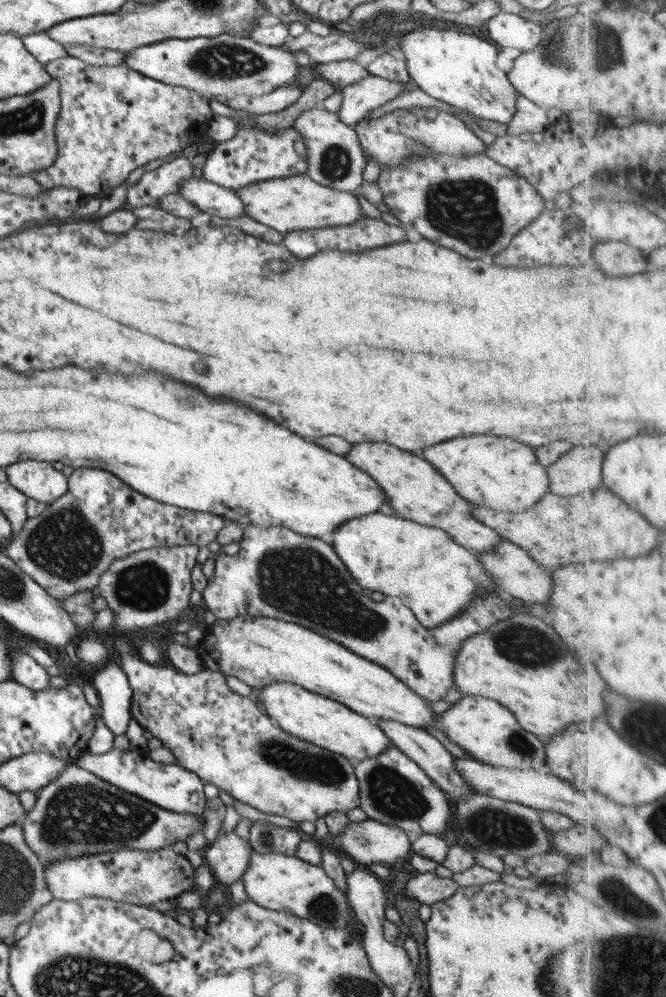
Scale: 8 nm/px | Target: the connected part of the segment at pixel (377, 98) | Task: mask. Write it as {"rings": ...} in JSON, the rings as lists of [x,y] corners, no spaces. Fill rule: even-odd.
{"rings":[[[367,75],[365,78],[344,86],[340,91],[342,96],[341,107],[337,116],[351,128],[359,120],[365,118],[370,110],[379,108],[381,104],[393,100],[403,90],[407,82],[383,81],[375,75]]]}

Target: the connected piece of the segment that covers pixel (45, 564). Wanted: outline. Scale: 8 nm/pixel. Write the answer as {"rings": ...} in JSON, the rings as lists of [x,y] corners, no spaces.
{"rings":[[[75,468],[67,482],[66,491],[58,499],[44,505],[39,516],[26,518],[25,526],[12,537],[11,544],[4,551],[11,562],[58,603],[75,591],[91,591],[114,560],[153,547],[197,545],[200,548],[214,540],[224,525],[225,520],[219,516],[182,509],[143,496],[113,474],[99,468]]]}

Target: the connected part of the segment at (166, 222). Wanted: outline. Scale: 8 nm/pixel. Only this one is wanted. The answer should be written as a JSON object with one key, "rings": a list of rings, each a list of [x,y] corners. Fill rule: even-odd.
{"rings":[[[151,205],[134,207],[131,211],[138,218],[134,228],[151,228],[151,230],[161,230],[161,232],[173,232],[177,236],[185,234],[191,228],[189,219],[173,216]]]}

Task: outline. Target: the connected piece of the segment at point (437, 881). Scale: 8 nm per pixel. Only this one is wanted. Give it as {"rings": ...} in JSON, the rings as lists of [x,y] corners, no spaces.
{"rings":[[[411,870],[411,876],[405,884],[405,895],[430,906],[453,896],[459,887],[451,877],[440,878],[433,872],[418,873]]]}

